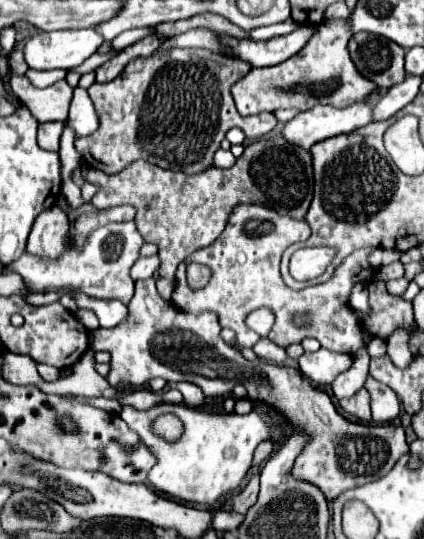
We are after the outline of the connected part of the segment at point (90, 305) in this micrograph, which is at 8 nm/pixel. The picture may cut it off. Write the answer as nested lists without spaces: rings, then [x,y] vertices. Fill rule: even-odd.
[[[58,292],[58,294],[60,296],[68,294],[76,302],[78,308],[92,310],[98,316],[102,328],[112,328],[112,326],[124,322],[128,316],[128,310],[120,300],[98,300],[98,298],[88,298],[84,294],[76,294],[76,292],[72,292],[72,294],[70,292]]]

